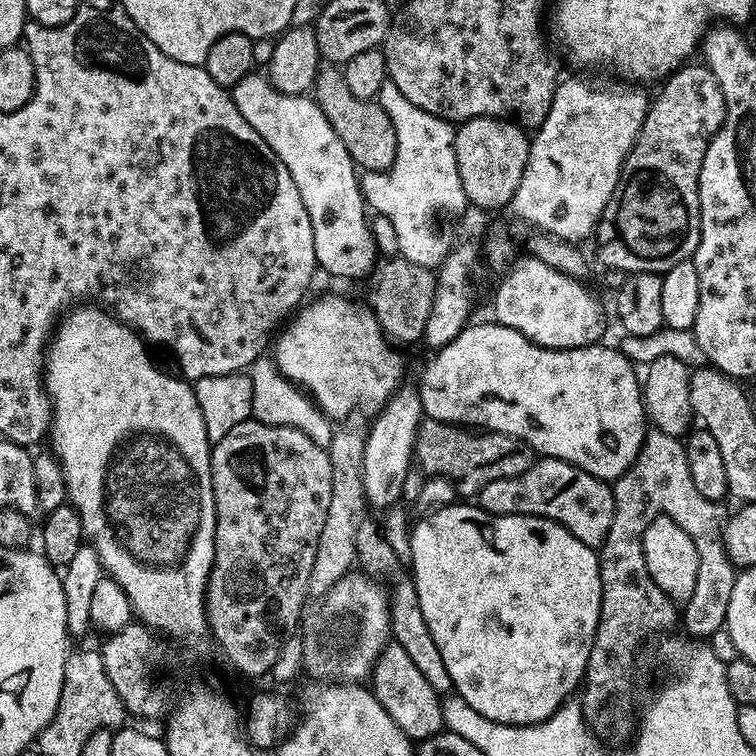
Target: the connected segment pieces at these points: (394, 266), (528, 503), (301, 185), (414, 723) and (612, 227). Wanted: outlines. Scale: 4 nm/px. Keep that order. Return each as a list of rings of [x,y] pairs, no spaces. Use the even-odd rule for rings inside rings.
[[[401,256],[391,257],[383,264],[378,270],[380,274],[374,298],[370,301],[376,320],[385,335],[395,343],[401,345],[416,341],[419,343],[424,336],[427,318],[430,318],[430,311],[433,310],[437,275],[433,269],[418,266],[417,263]]]
[[[551,458],[537,459],[514,478],[498,478],[482,486],[478,504],[491,516],[545,516],[570,530],[578,542],[597,550],[606,542],[610,522],[614,522],[612,484],[570,462]]]
[[[246,79],[238,85],[240,96],[235,97],[238,114],[262,134],[266,146],[278,154],[278,158],[290,170],[290,178],[294,178],[294,186],[298,186],[298,194],[302,194],[302,206],[306,206],[306,214],[310,214],[310,230],[314,230],[314,254],[317,265],[324,268],[332,276],[341,276],[344,280],[356,280],[378,264],[378,240],[372,234],[370,212],[360,193],[358,167],[343,146],[342,139],[334,132],[334,126],[327,121],[327,116],[316,104],[311,95],[287,96],[274,87],[265,87],[261,96],[251,92],[253,81]]]
[[[389,642],[380,651],[372,668],[370,687],[378,702],[382,702],[382,710],[386,710],[386,714],[398,722],[409,740],[419,742],[445,731],[441,693],[436,692],[430,682],[426,682],[425,676],[414,667],[413,660],[408,657],[406,650],[402,650],[402,646]]]
[[[685,63],[663,81],[661,90],[648,105],[648,113],[640,127],[638,138],[624,159],[620,181],[596,223],[594,241],[604,268],[617,268],[625,274],[654,272],[663,274],[678,262],[692,260],[700,241],[700,203],[698,178],[702,158],[706,158],[708,143],[724,121],[724,99],[718,78],[703,63]]]

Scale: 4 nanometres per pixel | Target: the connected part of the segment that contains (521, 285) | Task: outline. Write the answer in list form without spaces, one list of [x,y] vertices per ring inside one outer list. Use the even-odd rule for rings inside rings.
[[[523,259],[516,265],[513,263],[503,273],[504,281],[496,288],[495,323],[518,330],[527,340],[543,348],[584,348],[588,344],[597,343],[603,337],[600,335],[604,332],[604,312],[600,309],[595,294],[587,288],[587,283],[578,281],[573,276],[567,276],[541,260]]]

